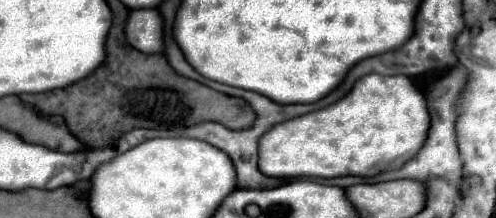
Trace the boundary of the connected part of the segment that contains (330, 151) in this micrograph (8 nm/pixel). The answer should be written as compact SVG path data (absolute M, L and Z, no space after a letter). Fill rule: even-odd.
M367 75L341 101L277 125L259 141L259 169L267 177L375 177L413 159L431 127L427 101L409 77Z

